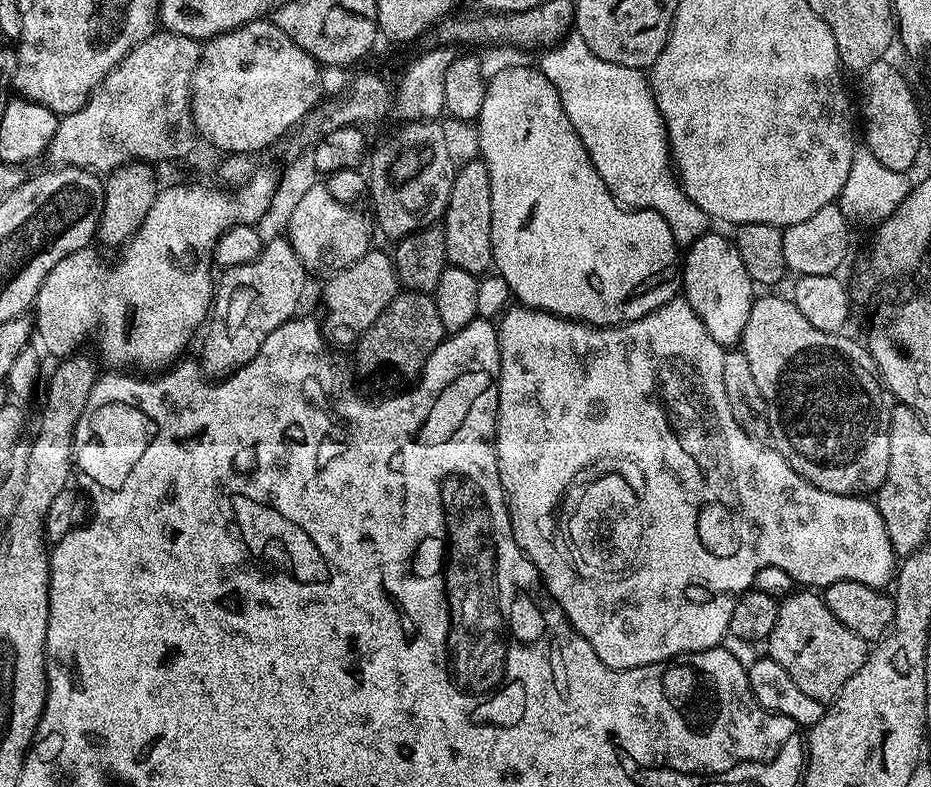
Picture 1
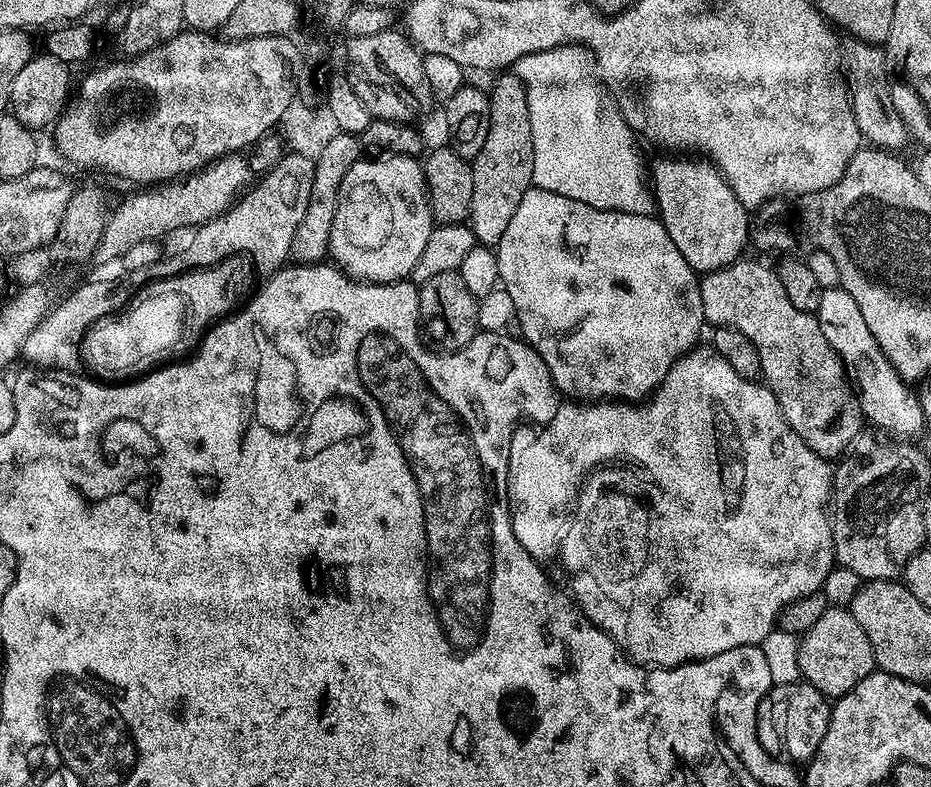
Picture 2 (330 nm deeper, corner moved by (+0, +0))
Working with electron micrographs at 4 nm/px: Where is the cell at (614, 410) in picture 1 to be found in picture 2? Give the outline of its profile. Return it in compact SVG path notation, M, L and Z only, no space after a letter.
M697 346L674 364L650 401L641 406L628 402L588 405L564 402L553 414L552 421L529 444L517 443L510 450L508 504L540 504L540 512L572 512L572 528L568 528L568 540L564 540L564 550L558 554L558 560L570 575L576 576L571 591L588 603L583 605L583 615L615 640L629 660L641 666L676 668L738 646L759 645L777 627L787 604L823 589L826 574L834 567L832 522L828 513L833 471L829 461L814 454L794 434L774 393L763 383L742 378L710 346Z

